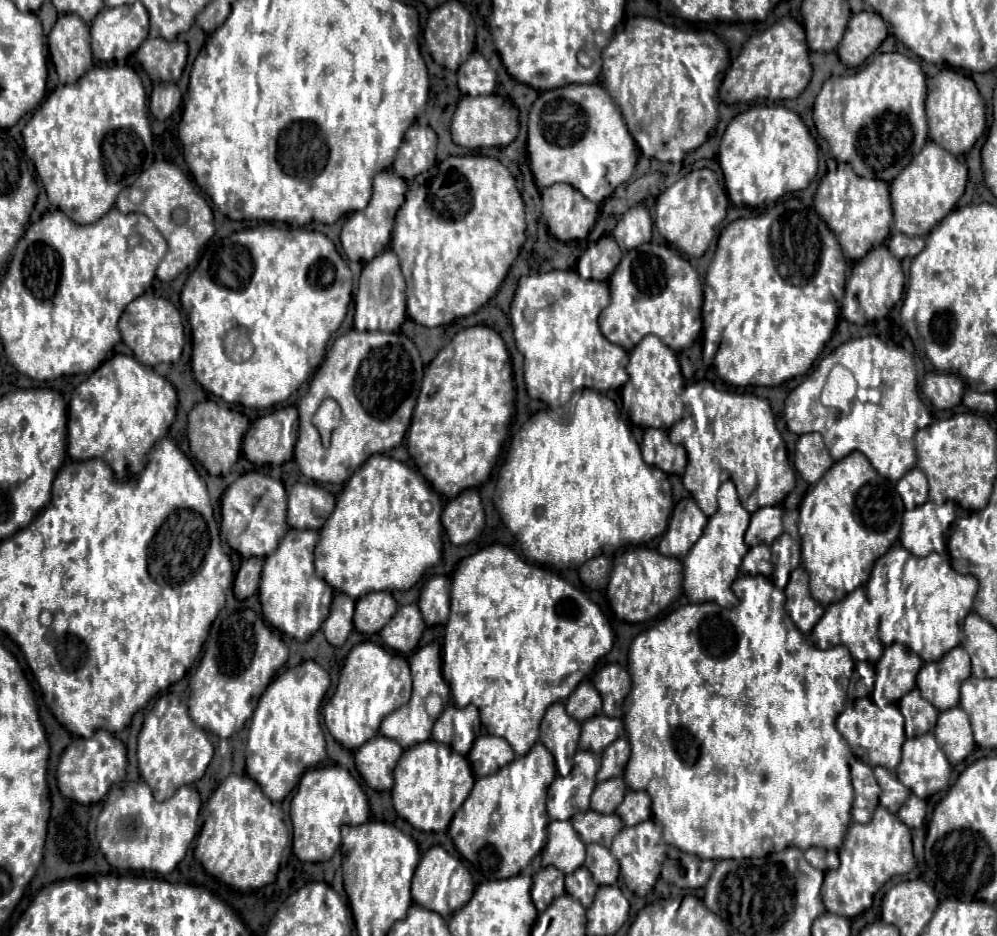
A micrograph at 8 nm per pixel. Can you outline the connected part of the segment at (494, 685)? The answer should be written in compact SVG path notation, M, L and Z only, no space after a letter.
M489 545L481 551L477 551L471 557L465 557L463 561L459 561L451 579L451 615L445 624L445 635L443 642L443 677L453 693L453 701L457 707L467 707L467 705L475 705L481 713L481 723L483 725L509 725L509 733L505 733L505 739L509 741L509 745L513 747L517 757L523 757L535 743L539 737L539 723L545 715L545 711L549 709L549 705L557 703L557 701L565 701L569 697L569 693L585 679L593 673L597 661L601 657L605 657L611 647L613 647L614 639L613 629L609 625L609 621L603 617L601 609L593 603L593 601L581 590L577 589L569 581L551 571L545 571L533 563L523 561L515 551L511 551L505 545Z

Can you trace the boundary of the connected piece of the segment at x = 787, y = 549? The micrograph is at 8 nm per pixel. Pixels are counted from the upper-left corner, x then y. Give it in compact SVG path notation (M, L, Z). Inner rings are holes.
M784 533L771 545L771 553L773 583L779 589L784 589L789 575L800 565L800 544L789 534Z

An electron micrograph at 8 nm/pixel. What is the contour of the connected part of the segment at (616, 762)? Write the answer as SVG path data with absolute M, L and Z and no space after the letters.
M625 737L613 741L613 745L609 745L609 749L603 751L597 781L607 781L611 777L621 777L623 771L625 771L627 761L629 761L629 755L631 755L631 747L629 747L629 741Z

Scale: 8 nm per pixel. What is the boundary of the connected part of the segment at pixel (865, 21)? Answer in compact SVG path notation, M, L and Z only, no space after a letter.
M861 11L849 19L845 37L837 47L837 55L847 67L859 67L885 37L887 25L881 15L875 11Z

